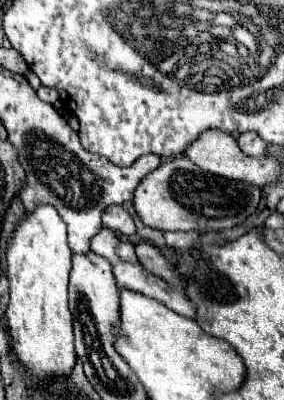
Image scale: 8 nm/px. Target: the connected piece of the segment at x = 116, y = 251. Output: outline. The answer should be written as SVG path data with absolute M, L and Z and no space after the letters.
M103 227L103 229L91 239L91 251L97 253L97 255L101 255L101 257L105 257L105 259L113 265L113 275L115 275L117 285L119 285L121 289L131 289L131 291L143 293L143 295L147 295L147 297L151 297L151 299L161 301L165 307L173 309L173 311L179 313L179 315L185 315L185 317L189 317L189 319L195 317L195 303L193 303L189 297L185 297L183 291L171 289L163 279L159 279L159 277L153 275L153 273L147 273L147 269L143 269L143 265L139 265L139 259L135 257L135 247L133 247L129 241L119 241L117 235L115 235L111 229Z

